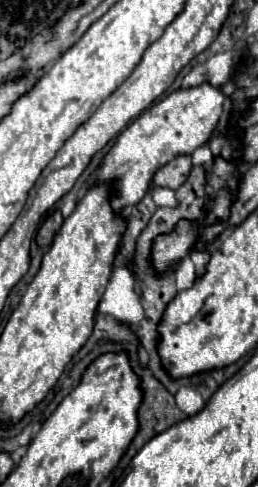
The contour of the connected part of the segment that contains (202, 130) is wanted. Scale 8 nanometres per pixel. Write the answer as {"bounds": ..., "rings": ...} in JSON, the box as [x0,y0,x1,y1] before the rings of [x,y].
{"bounds":[96,82,226,212],"rings":[[[208,82],[192,88],[180,88],[168,94],[158,104],[144,110],[116,140],[116,144],[106,154],[102,168],[98,170],[96,182],[110,182],[118,192],[112,200],[114,210],[120,212],[124,206],[138,204],[142,196],[148,192],[152,176],[166,162],[174,160],[180,154],[192,154],[196,148],[204,146],[224,112],[226,94],[222,88],[216,88]]]}

